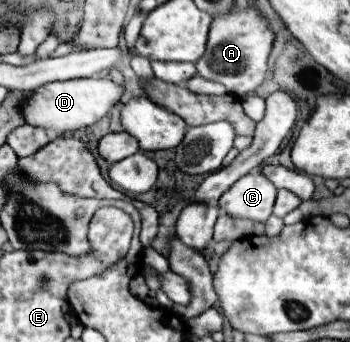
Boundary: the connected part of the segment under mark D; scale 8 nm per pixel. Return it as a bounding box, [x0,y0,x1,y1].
[25,78,125,134]

